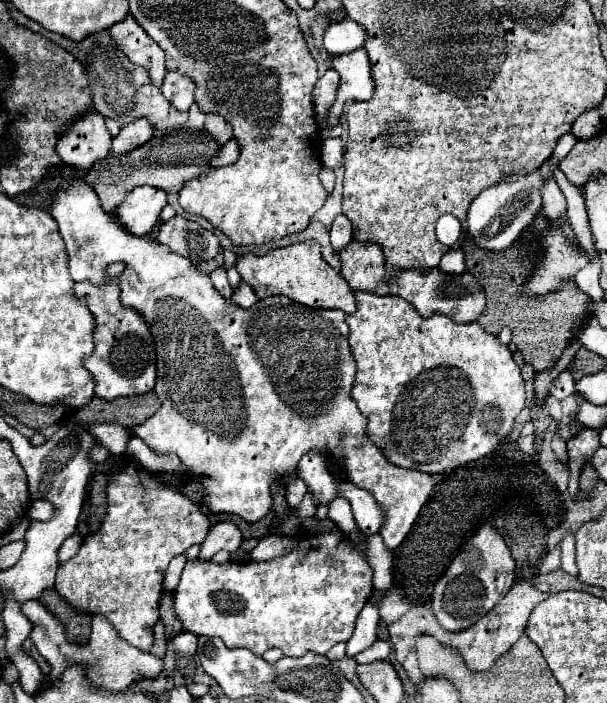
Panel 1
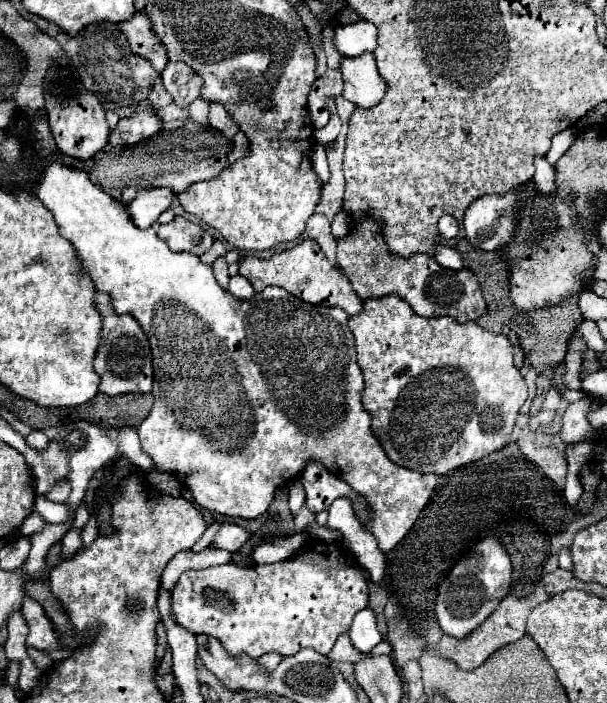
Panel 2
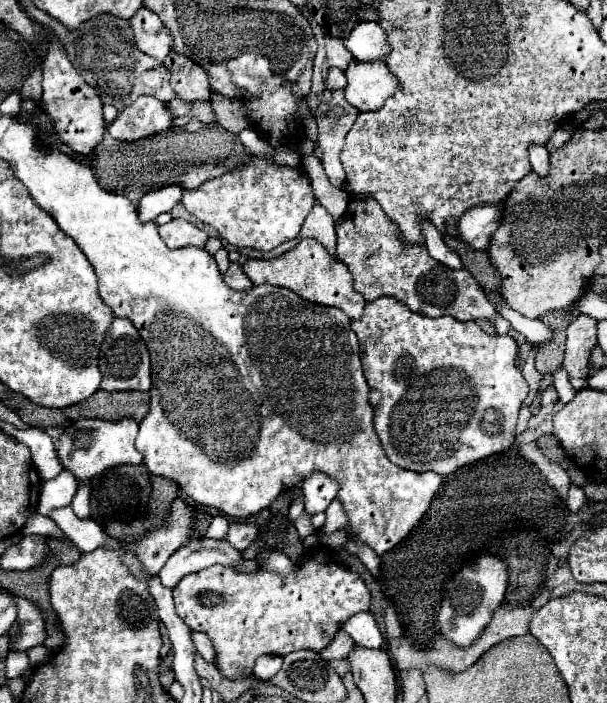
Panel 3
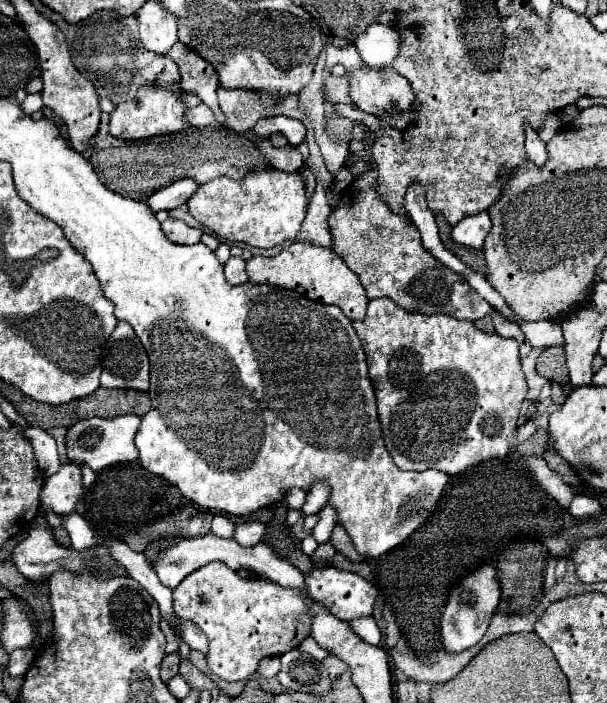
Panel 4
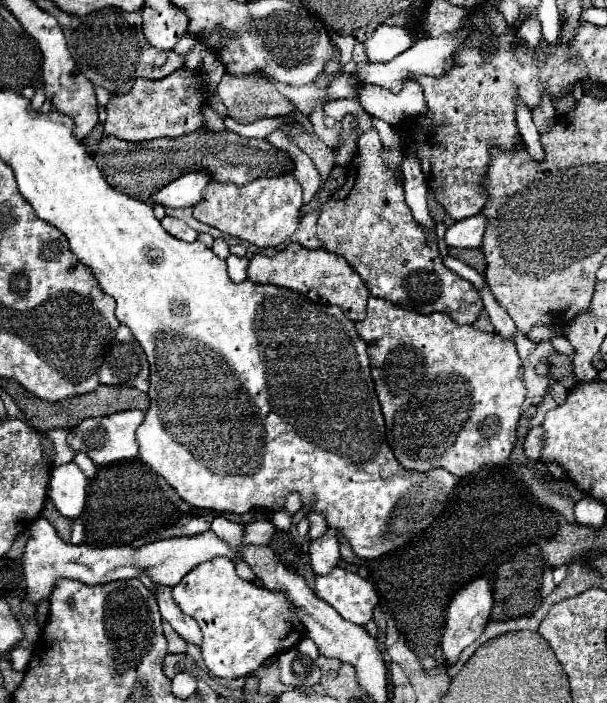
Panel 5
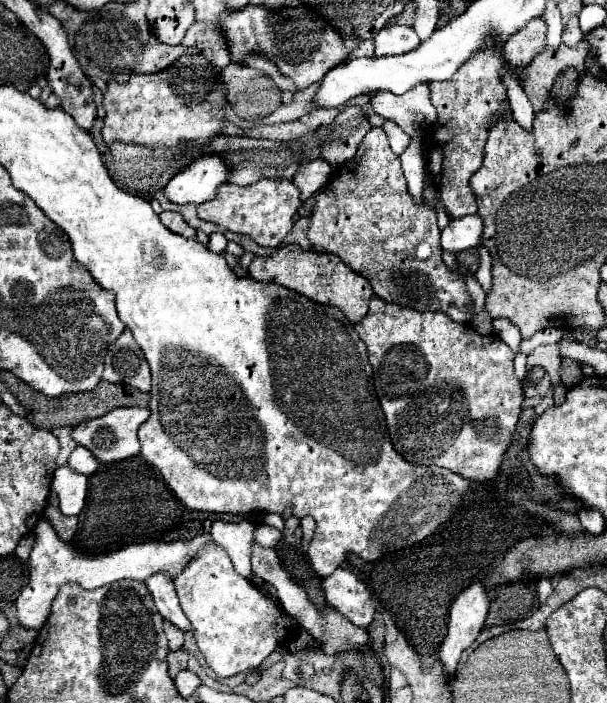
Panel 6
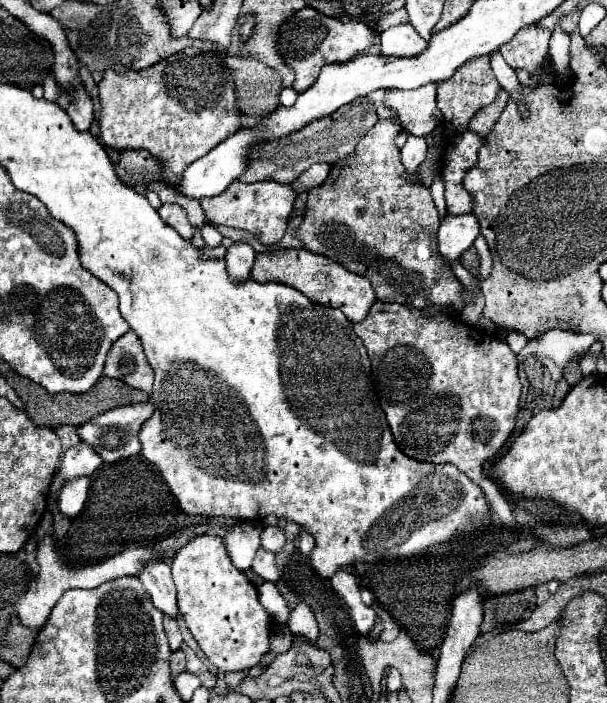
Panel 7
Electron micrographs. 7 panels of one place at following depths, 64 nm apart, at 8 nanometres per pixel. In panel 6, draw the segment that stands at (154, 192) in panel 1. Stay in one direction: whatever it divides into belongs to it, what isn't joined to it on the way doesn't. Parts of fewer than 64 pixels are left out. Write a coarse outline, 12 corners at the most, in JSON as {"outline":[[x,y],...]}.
{"outline":[[224,154],[200,156],[164,188],[170,202],[202,204],[230,176]]}

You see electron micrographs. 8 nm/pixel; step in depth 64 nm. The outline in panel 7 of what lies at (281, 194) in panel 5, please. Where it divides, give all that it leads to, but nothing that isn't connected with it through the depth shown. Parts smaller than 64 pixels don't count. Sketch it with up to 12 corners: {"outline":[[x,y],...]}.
{"outline":[[232,182],[204,198],[208,222],[276,244],[296,192],[278,182]]}

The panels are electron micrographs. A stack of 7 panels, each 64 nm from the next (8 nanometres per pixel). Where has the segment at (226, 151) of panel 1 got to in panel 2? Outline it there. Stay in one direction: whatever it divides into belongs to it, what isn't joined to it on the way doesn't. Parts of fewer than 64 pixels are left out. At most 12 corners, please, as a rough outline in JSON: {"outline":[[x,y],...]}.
{"outline":[[244,132],[234,136],[230,160],[244,158],[250,152],[250,140]]}

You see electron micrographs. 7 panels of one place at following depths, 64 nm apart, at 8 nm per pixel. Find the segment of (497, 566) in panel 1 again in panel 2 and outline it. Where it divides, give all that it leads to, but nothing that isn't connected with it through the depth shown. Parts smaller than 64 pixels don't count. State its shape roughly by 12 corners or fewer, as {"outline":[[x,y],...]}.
{"outline":[[484,538],[440,584],[436,620],[468,638],[510,590],[510,558]]}

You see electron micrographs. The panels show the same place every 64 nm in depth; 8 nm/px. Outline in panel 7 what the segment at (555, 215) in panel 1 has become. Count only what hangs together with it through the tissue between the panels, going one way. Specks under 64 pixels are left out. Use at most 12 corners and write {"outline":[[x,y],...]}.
{"outline":[[500,52],[490,56],[496,80],[508,94],[518,92],[518,78]]}

